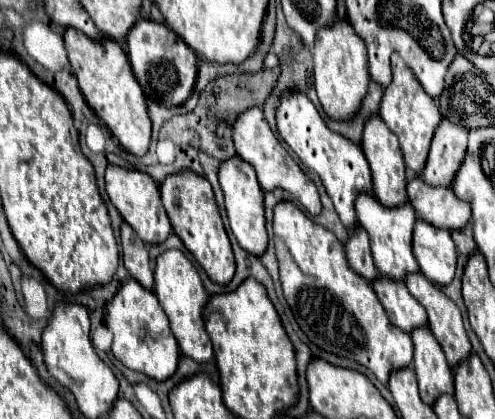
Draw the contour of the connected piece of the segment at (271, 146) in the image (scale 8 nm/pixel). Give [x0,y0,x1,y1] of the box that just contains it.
[232,108,322,216]

